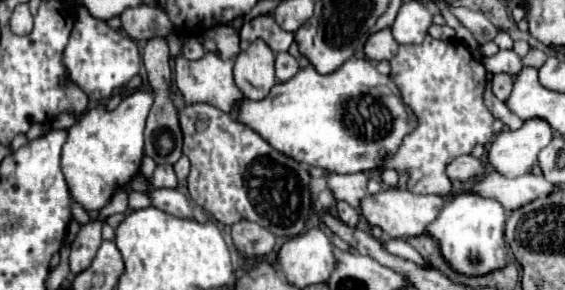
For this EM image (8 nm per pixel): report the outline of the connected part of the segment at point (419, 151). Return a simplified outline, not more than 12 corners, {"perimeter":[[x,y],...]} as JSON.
{"perimeter":[[456,39],[400,45],[390,79],[418,125],[378,171],[450,195],[492,141],[486,69]]}

